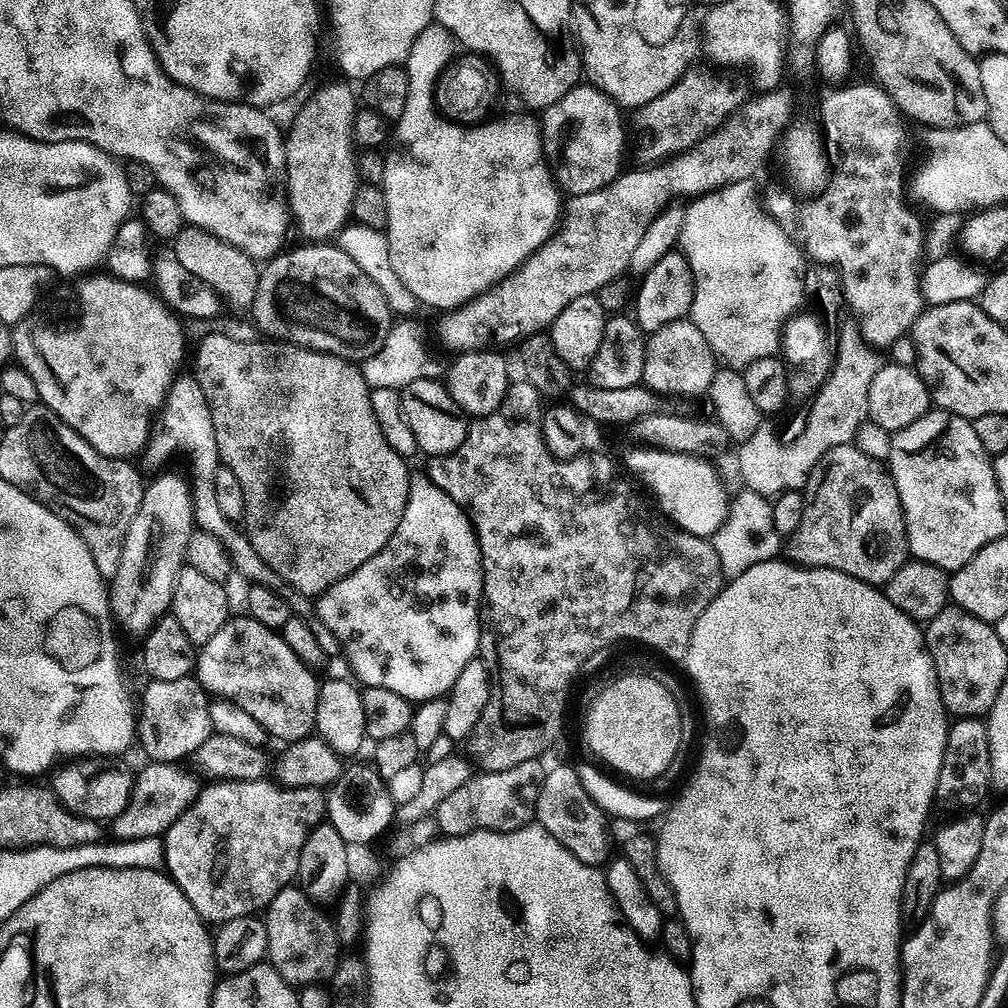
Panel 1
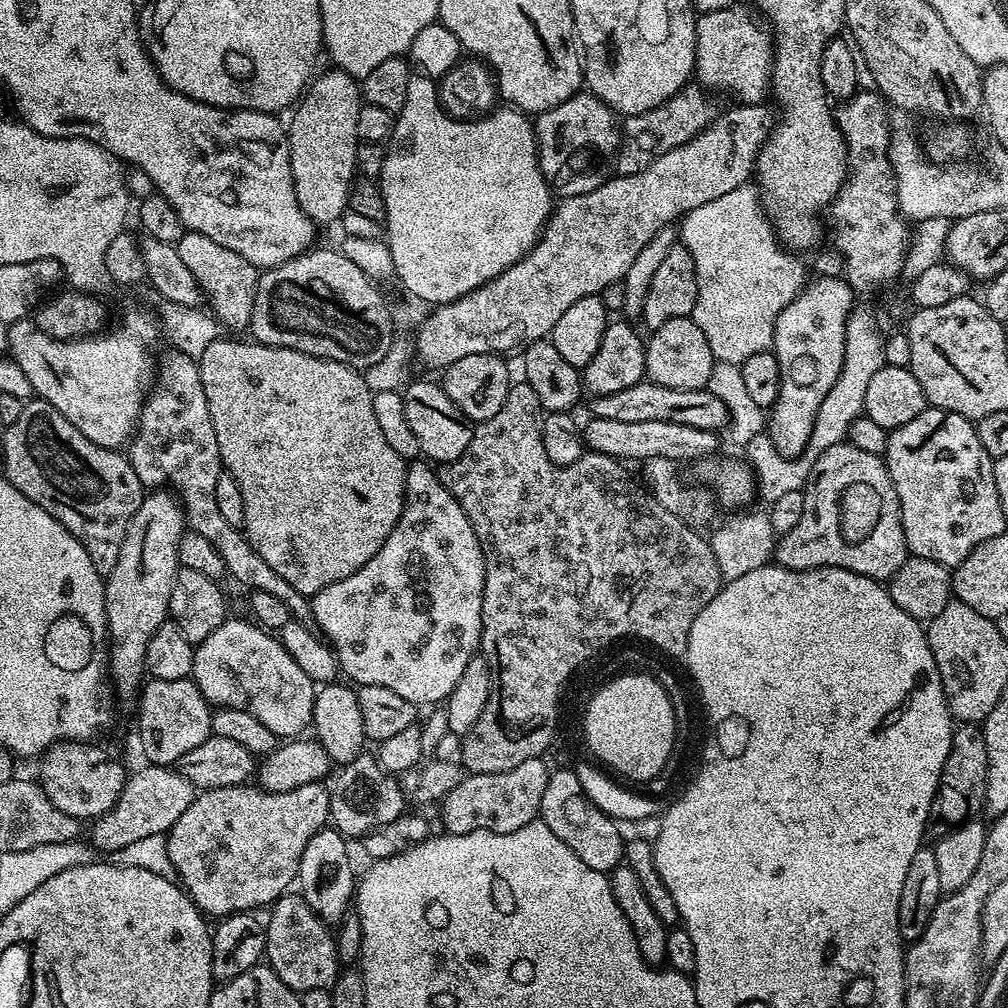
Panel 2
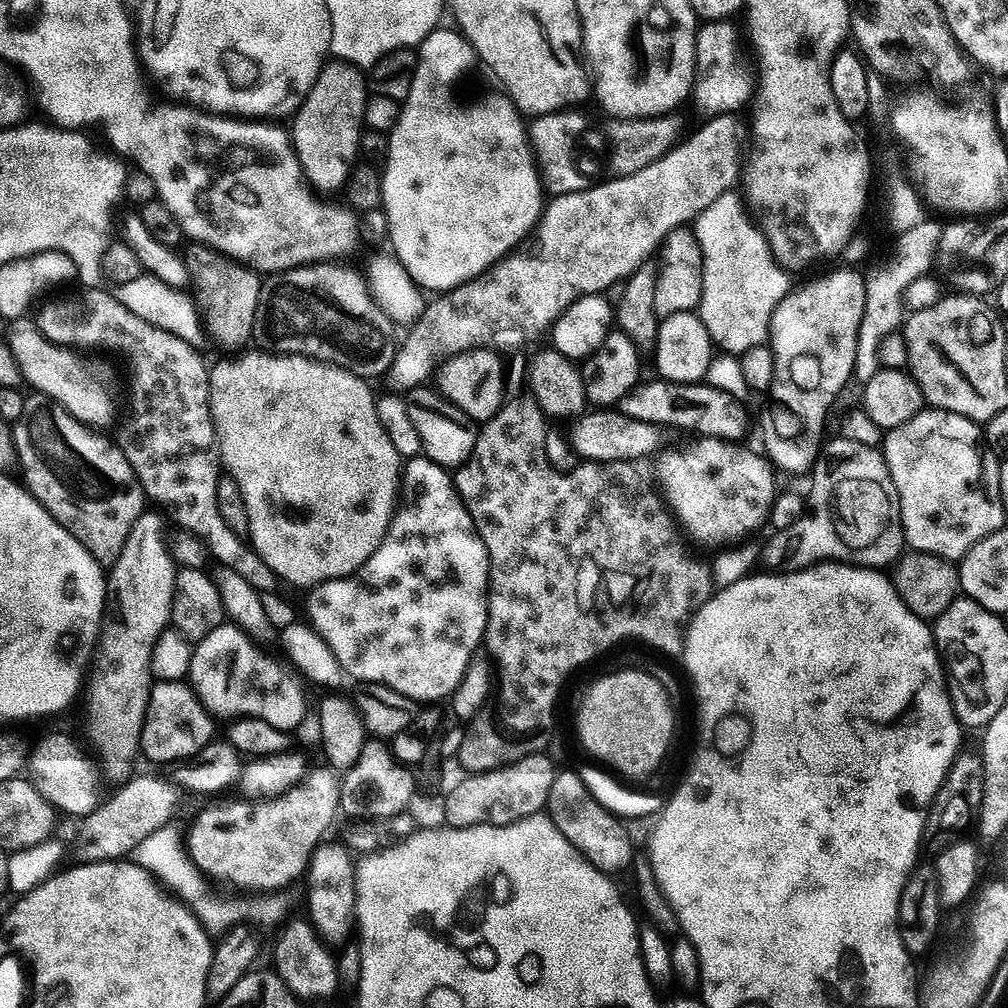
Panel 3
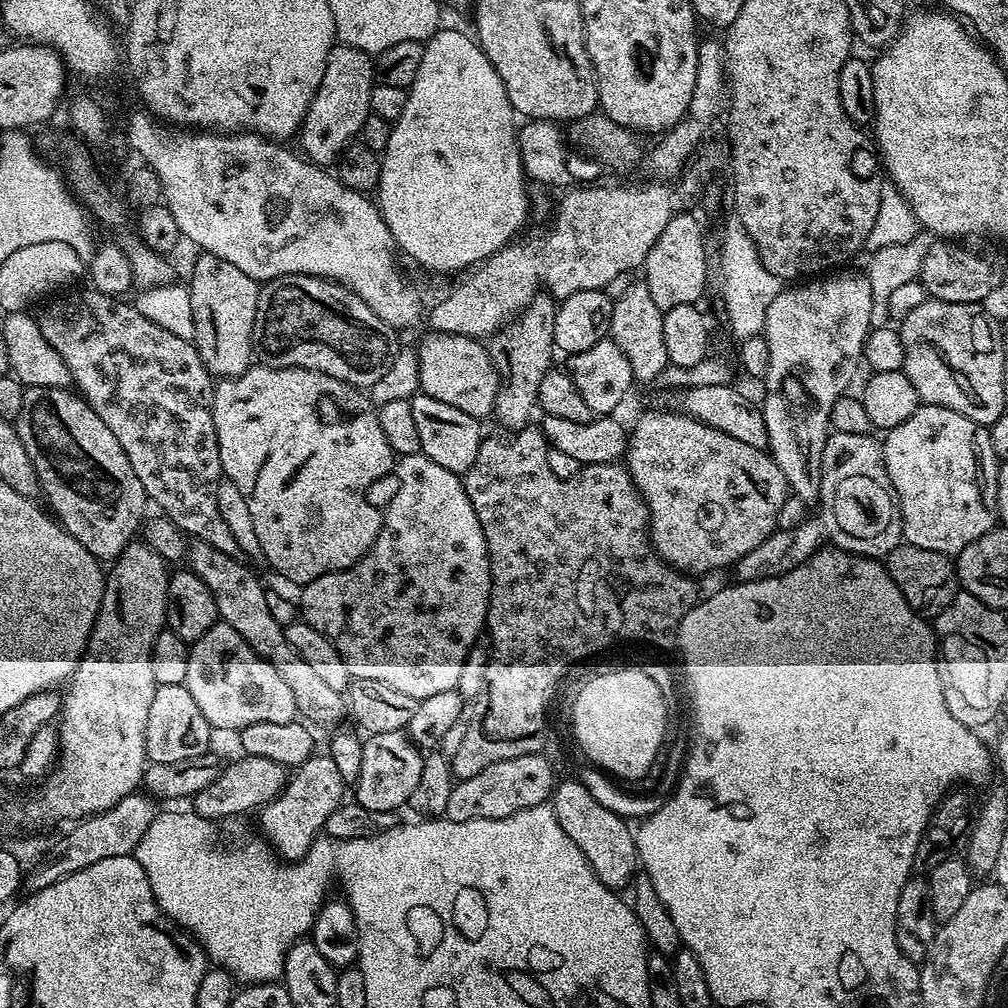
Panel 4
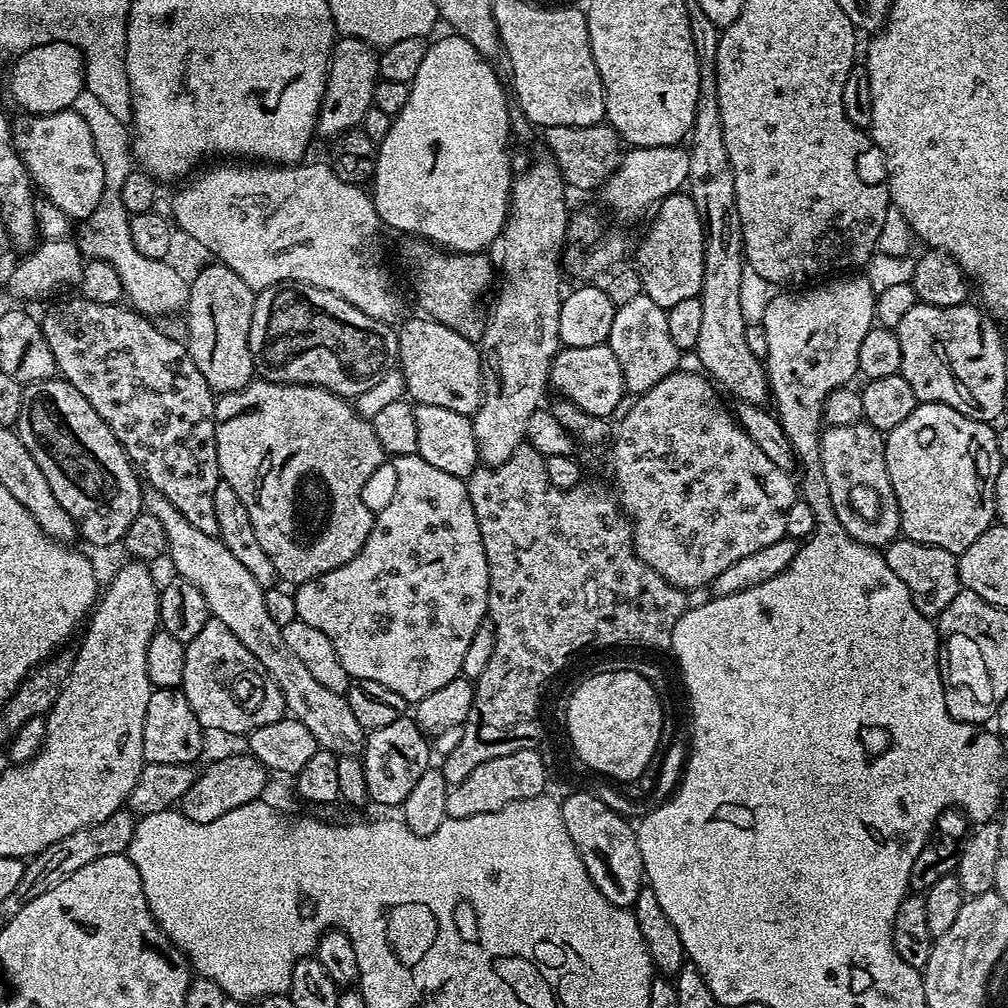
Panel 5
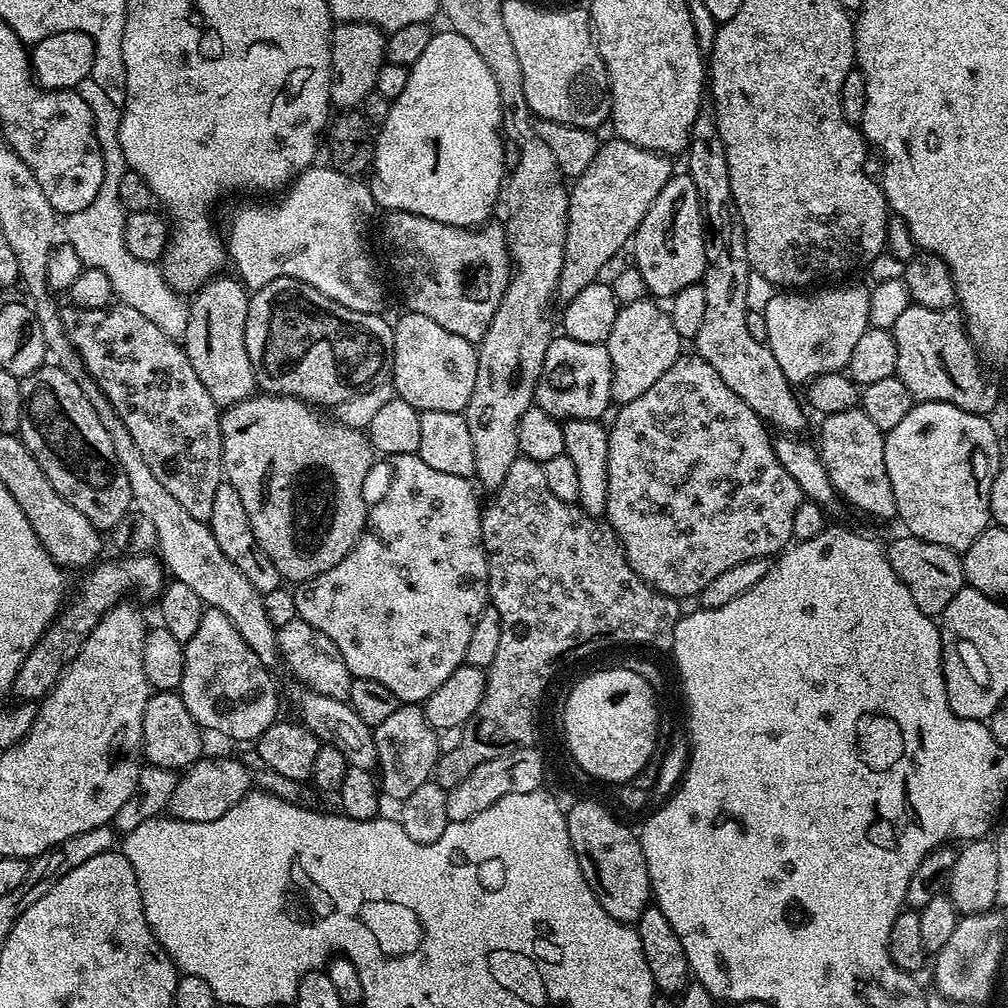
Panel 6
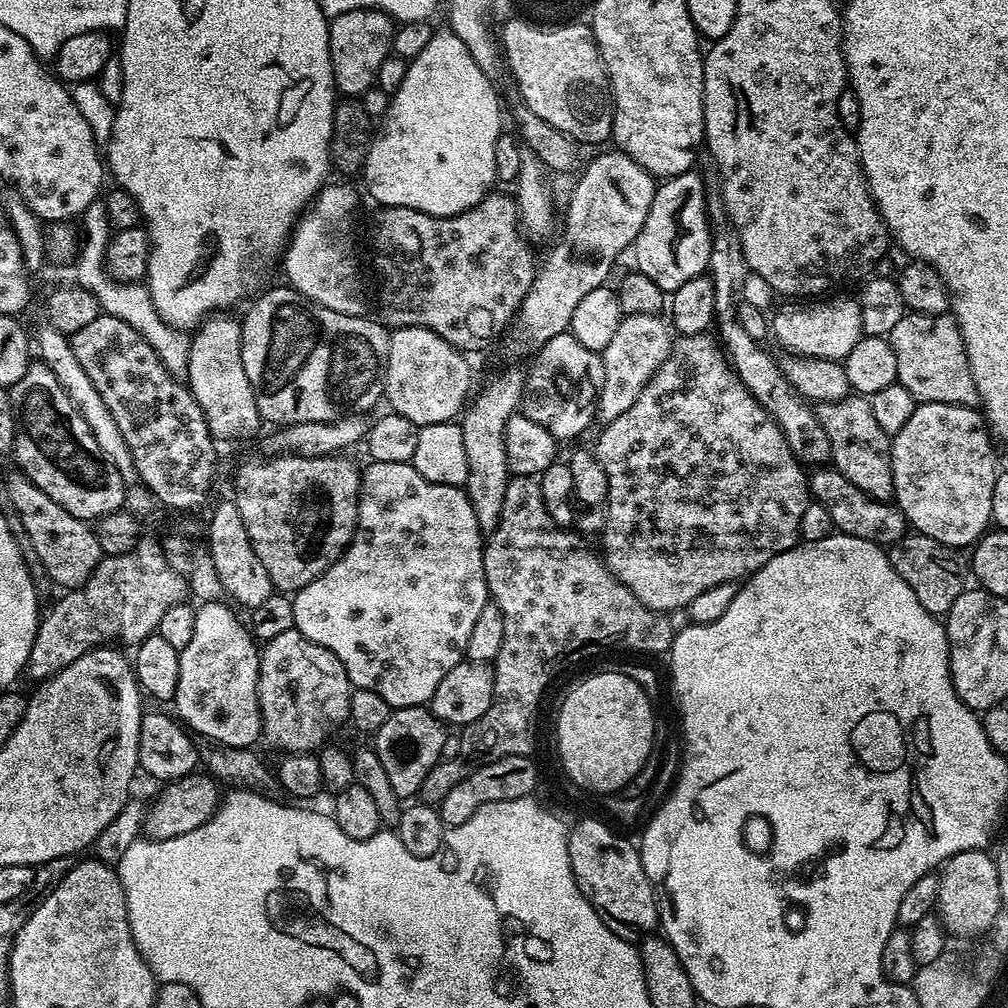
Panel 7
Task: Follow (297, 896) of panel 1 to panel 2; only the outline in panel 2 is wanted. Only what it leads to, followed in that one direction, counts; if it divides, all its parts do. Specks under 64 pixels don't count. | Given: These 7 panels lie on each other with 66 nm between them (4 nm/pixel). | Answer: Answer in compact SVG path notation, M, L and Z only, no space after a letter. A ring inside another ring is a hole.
M285 894L271 905L272 917L266 920L267 967L272 968L274 974L278 974L278 978L282 978L282 982L286 982L286 986L290 986L297 994L318 989L331 989L342 968L337 959L337 941L334 939L329 925L318 919L304 898L300 894L292 895Z

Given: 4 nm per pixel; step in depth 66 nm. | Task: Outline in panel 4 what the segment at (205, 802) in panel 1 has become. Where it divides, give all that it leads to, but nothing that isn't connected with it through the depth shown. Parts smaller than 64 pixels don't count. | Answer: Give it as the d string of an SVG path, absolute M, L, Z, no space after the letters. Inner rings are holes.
M326 754L309 756L306 762L296 765L280 795L259 809L260 828L265 836L263 839L281 857L284 855L285 861L301 860L307 854L308 847L318 838L318 833L323 829L327 818L345 799L344 788L346 781L334 763L334 758Z

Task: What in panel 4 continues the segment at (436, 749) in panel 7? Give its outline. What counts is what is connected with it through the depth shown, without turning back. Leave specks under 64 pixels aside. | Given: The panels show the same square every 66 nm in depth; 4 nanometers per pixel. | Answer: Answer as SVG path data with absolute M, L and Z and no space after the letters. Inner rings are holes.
M404 732L374 734L363 741L362 766L354 781L354 800L368 811L396 812L407 805L421 777L424 756Z

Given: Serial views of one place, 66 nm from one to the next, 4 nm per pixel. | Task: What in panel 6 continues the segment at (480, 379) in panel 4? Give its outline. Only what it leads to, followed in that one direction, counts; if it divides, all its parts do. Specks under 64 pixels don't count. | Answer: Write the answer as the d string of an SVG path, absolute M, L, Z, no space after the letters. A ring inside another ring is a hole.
M405 311L403 315L400 321L395 321L392 330L394 354L390 383L395 395L420 413L434 410L463 413L470 394L474 394L474 378L478 374L477 345L458 338L458 334L450 334L450 330L426 318L426 314Z

